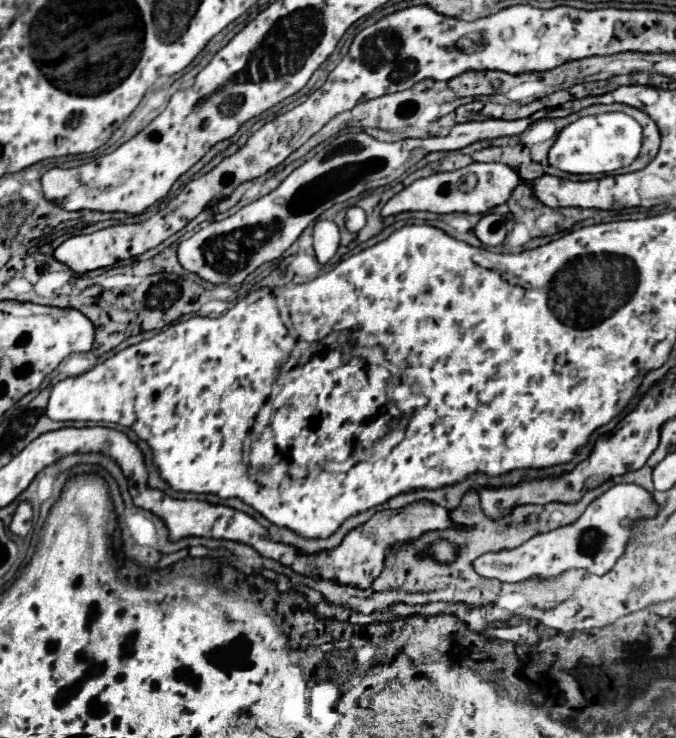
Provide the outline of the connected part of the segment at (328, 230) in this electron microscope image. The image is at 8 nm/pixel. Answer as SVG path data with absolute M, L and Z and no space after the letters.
M318 220L314 226L314 252L320 264L326 264L340 246L340 230L332 220Z

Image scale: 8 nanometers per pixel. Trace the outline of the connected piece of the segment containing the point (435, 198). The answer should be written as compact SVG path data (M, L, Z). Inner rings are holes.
M471 163L470 166L454 172L438 172L428 178L420 178L394 198L390 198L381 210L382 216L392 216L408 210L428 210L436 214L466 212L466 214L486 214L490 208L504 204L514 188L522 184L520 176L502 163ZM476 176L476 184L470 184L468 178Z

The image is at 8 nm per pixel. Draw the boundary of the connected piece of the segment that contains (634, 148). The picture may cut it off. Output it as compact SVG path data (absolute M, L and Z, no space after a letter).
M622 112L584 116L566 126L550 150L550 164L568 174L610 174L636 160L642 146L640 124Z

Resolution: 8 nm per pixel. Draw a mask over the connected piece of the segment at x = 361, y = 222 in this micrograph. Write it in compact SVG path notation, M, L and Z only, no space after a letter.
M358 206L348 208L348 212L346 212L346 228L350 232L358 232L364 226L366 226L366 214L364 214L364 210L358 208Z

